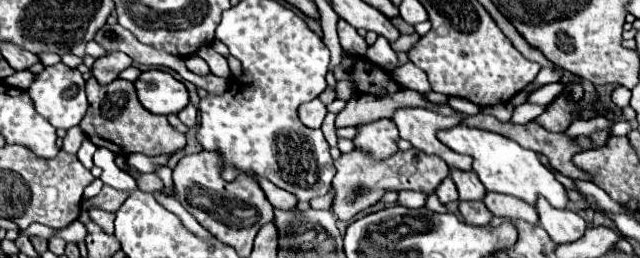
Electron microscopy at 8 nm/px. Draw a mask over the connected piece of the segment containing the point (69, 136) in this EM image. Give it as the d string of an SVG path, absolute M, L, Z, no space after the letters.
M79 125L72 127L67 131L66 136L63 138L62 150L69 154L76 154L79 150L85 135Z

